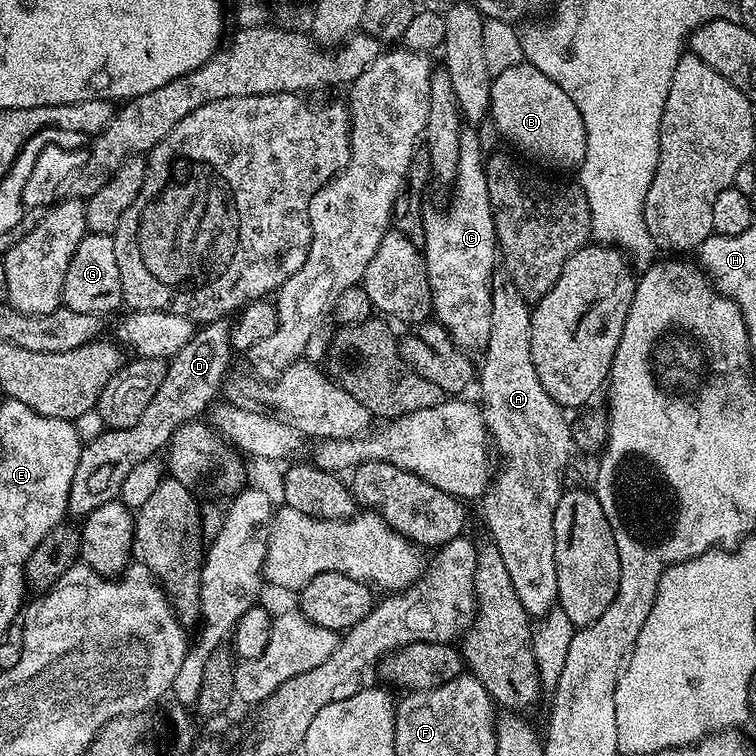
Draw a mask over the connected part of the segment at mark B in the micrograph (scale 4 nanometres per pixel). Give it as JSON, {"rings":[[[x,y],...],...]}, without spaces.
{"rings":[[[527,62],[518,66],[510,66],[510,70],[502,70],[502,74],[492,78],[492,106],[490,117],[497,124],[501,137],[508,140],[516,148],[521,148],[528,156],[549,164],[552,168],[579,169],[588,147],[586,146],[586,126],[582,126],[582,114],[578,114],[578,106],[570,102],[570,94],[562,90],[542,70],[538,70]]]}

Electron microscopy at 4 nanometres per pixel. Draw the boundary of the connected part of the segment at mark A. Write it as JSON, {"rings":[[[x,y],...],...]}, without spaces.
{"rings":[[[500,274],[493,279],[492,282],[492,298],[493,298],[493,314],[490,321],[490,338],[487,347],[482,351],[484,357],[484,365],[478,368],[478,384],[480,380],[480,396],[482,401],[482,411],[484,414],[484,424],[488,427],[491,447],[494,449],[495,455],[498,457],[498,471],[493,475],[492,483],[488,485],[488,491],[482,497],[482,505],[484,504],[484,524],[488,527],[491,543],[495,544],[498,554],[502,554],[502,562],[506,562],[506,571],[510,574],[510,582],[514,582],[514,594],[518,594],[518,598],[522,602],[522,606],[528,612],[529,617],[543,618],[557,607],[558,601],[558,570],[554,562],[554,510],[556,504],[561,498],[562,487],[560,488],[560,471],[568,464],[568,459],[574,453],[574,445],[572,442],[572,424],[567,420],[565,409],[554,402],[554,398],[550,398],[550,394],[546,394],[546,390],[540,381],[540,375],[534,370],[534,358],[530,358],[530,334],[532,333],[532,308],[529,301],[522,298],[519,290],[512,285],[507,275]]]}

